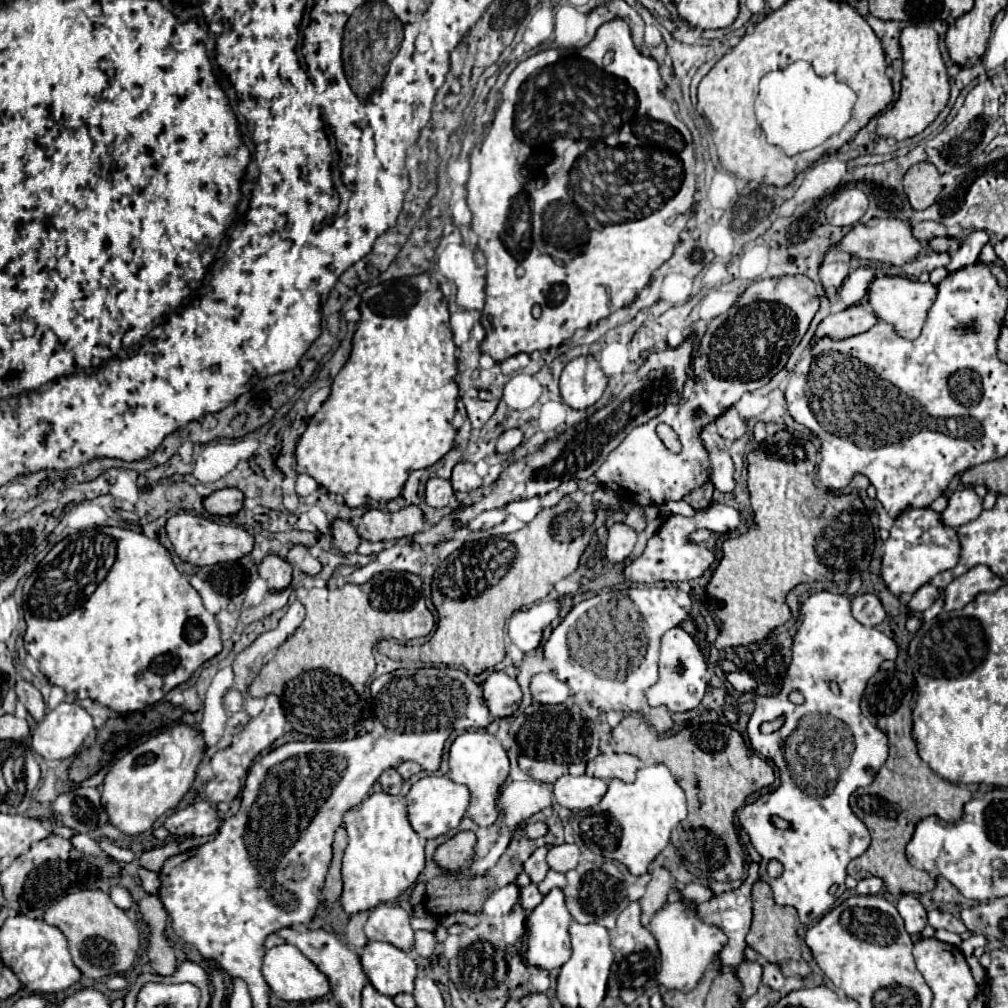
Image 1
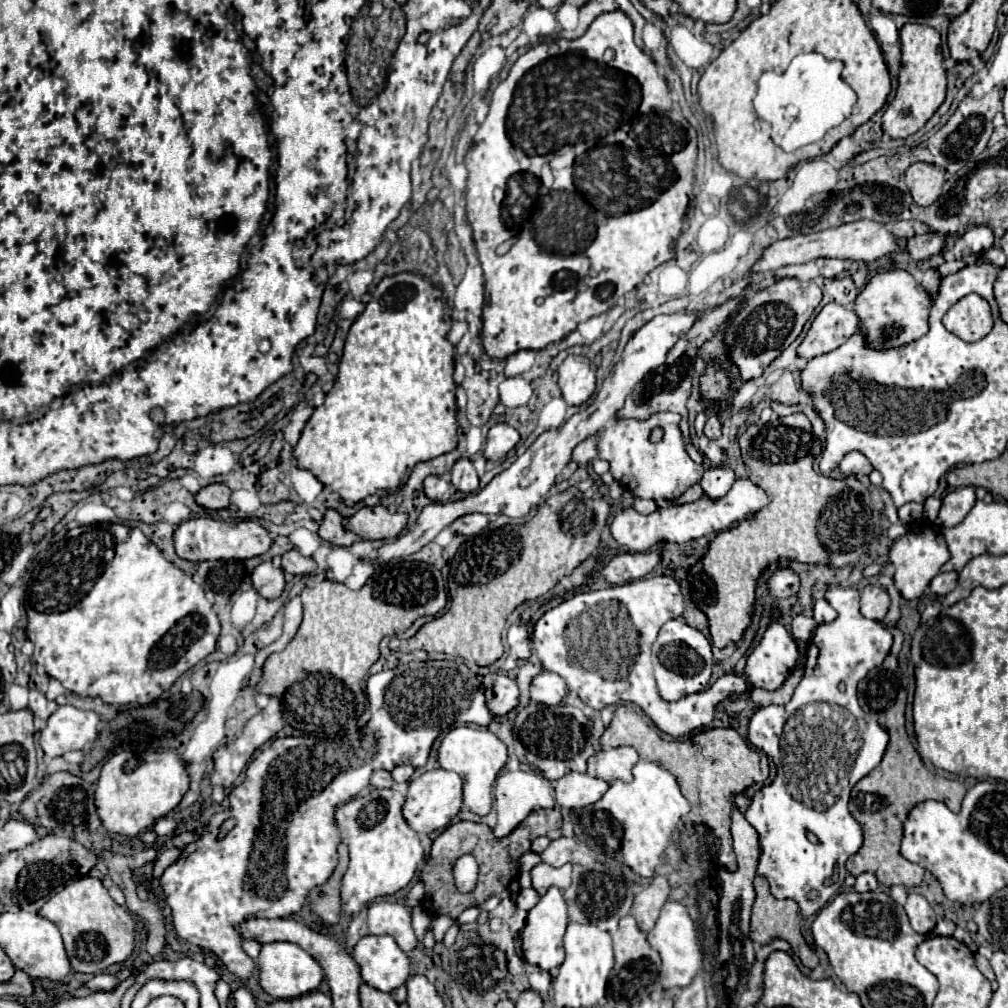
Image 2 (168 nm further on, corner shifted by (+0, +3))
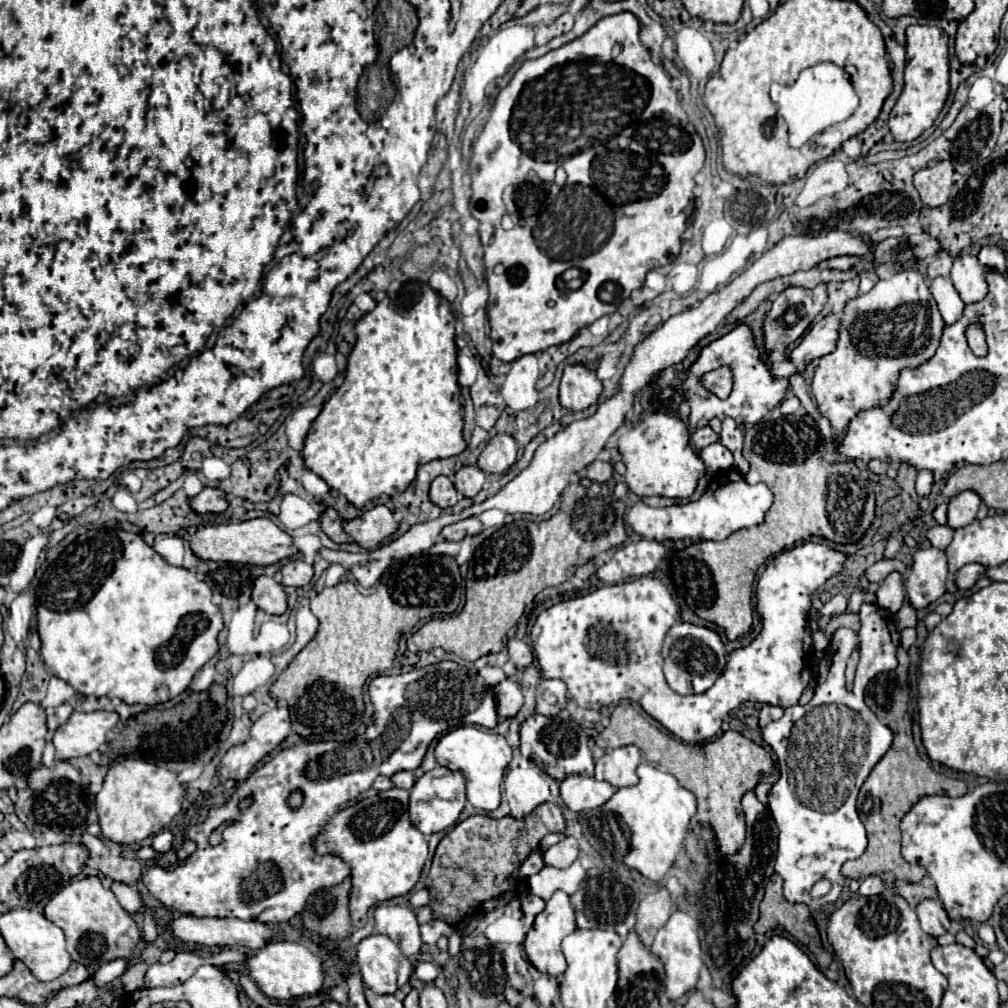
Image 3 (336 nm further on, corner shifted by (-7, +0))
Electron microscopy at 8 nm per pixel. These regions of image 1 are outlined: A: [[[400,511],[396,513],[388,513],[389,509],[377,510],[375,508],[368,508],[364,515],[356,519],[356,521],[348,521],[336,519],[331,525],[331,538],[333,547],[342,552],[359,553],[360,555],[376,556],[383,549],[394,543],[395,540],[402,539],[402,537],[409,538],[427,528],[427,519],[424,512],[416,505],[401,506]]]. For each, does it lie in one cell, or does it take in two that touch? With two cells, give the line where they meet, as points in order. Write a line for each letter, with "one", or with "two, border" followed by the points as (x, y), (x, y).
A: two, border (354, 521), (356, 531), (364, 539), (371, 541), (383, 540), (389, 543)

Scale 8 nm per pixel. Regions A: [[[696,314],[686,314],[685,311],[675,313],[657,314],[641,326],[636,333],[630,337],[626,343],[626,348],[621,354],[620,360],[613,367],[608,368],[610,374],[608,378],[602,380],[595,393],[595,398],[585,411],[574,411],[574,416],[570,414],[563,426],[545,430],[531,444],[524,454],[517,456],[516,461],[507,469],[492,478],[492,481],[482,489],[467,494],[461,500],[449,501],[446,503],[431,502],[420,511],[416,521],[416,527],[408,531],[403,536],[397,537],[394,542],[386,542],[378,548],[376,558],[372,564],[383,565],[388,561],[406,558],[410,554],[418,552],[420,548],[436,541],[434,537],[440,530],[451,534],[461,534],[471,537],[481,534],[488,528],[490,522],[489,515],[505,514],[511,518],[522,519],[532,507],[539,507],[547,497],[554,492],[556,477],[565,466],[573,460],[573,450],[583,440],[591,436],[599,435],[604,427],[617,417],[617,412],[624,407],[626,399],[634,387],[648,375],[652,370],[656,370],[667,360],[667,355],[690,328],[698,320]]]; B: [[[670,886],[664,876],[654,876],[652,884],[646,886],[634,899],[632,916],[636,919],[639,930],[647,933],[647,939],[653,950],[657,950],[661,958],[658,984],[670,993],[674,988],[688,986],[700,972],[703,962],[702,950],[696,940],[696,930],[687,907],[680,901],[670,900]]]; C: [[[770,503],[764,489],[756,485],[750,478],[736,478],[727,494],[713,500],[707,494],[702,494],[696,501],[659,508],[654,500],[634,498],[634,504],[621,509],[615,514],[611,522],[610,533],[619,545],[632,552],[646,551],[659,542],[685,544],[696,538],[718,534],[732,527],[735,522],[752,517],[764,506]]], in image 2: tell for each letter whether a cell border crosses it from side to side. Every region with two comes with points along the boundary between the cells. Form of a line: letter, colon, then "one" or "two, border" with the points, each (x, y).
A: two, border (488, 515), (481, 512), (465, 513), (458, 517), (447, 529)
B: two, border (669, 899), (663, 904), (655, 923), (646, 932)
C: two, border (631, 506), (641, 513), (650, 513), (658, 508)

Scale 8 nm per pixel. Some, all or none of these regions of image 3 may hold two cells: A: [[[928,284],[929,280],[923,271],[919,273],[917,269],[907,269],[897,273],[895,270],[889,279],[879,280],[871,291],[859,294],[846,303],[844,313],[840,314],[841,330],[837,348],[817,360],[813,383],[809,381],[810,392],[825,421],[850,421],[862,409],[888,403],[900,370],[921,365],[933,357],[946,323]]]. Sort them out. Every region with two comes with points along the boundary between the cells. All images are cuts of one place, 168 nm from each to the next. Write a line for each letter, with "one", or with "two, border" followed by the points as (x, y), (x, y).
A: one

